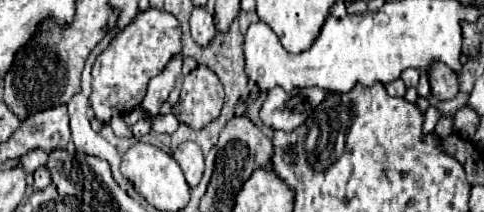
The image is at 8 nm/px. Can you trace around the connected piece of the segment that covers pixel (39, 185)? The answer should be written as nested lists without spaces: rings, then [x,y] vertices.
[[[39,168],[39,170],[35,172],[35,184],[33,184],[33,188],[35,188],[35,190],[43,190],[43,188],[47,188],[49,184],[51,184],[49,170],[47,170],[47,168]]]

